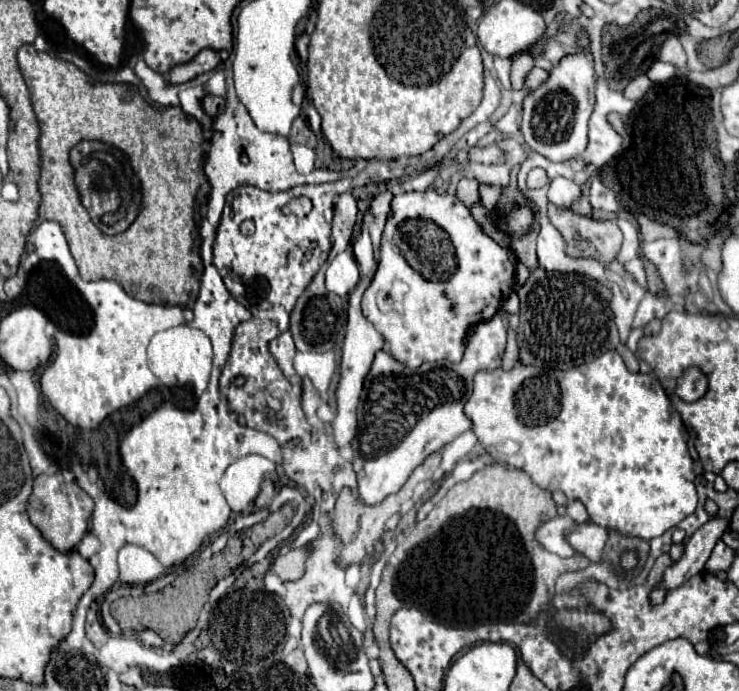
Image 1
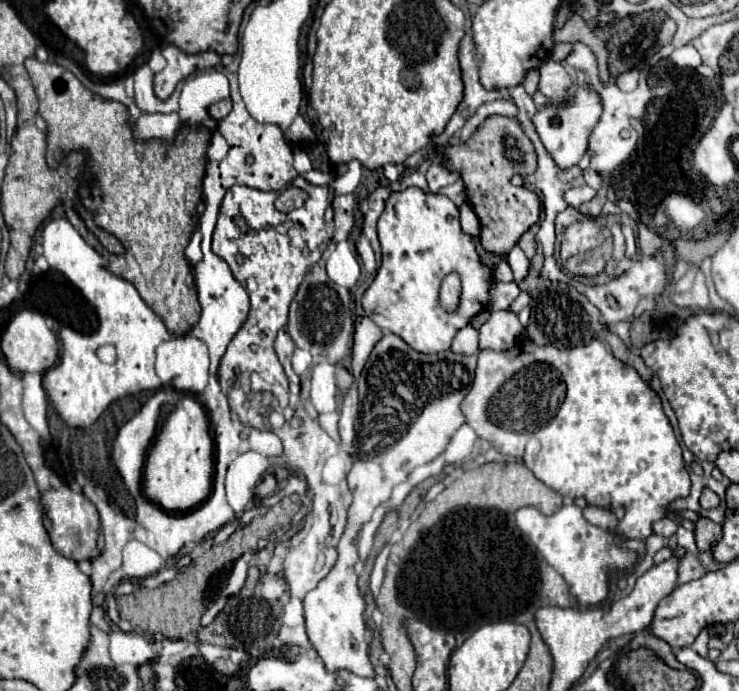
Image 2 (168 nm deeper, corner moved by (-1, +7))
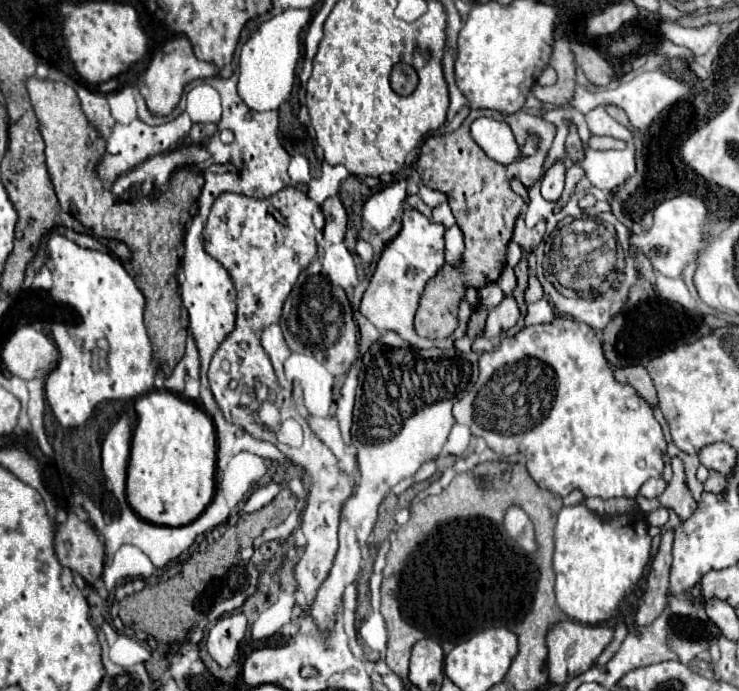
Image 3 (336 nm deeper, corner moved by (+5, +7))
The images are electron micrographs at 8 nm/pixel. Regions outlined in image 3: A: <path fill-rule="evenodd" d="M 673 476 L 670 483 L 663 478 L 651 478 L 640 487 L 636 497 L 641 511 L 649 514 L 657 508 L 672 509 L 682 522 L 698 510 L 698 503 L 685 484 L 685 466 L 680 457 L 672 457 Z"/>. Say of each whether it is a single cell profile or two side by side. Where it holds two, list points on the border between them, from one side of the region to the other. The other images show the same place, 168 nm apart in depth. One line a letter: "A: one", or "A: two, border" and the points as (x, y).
A: two, border (667, 483), (666, 487), (655, 497), (649, 498), (638, 495)

